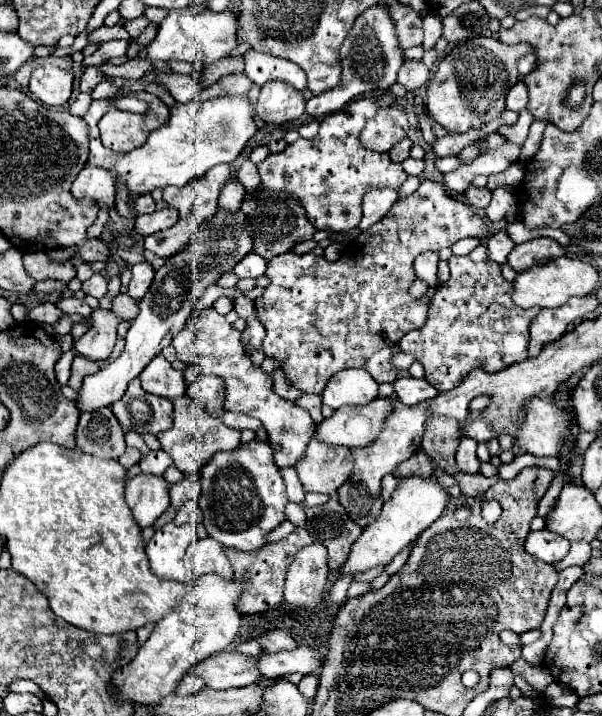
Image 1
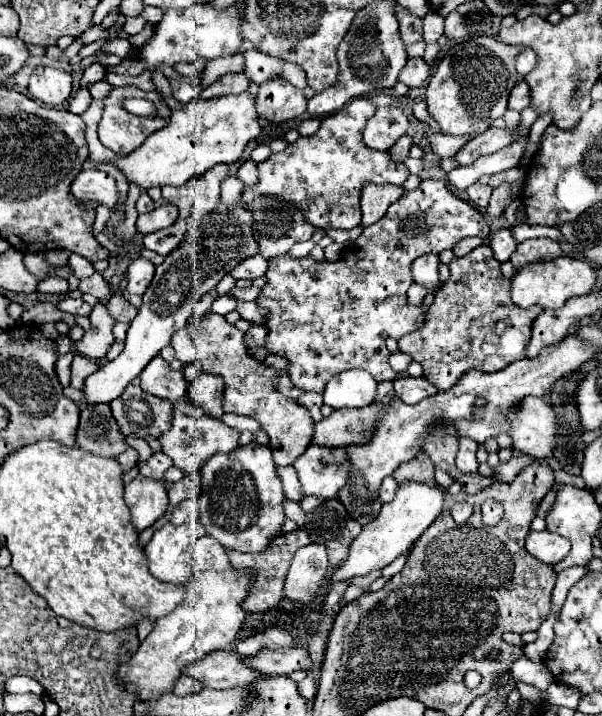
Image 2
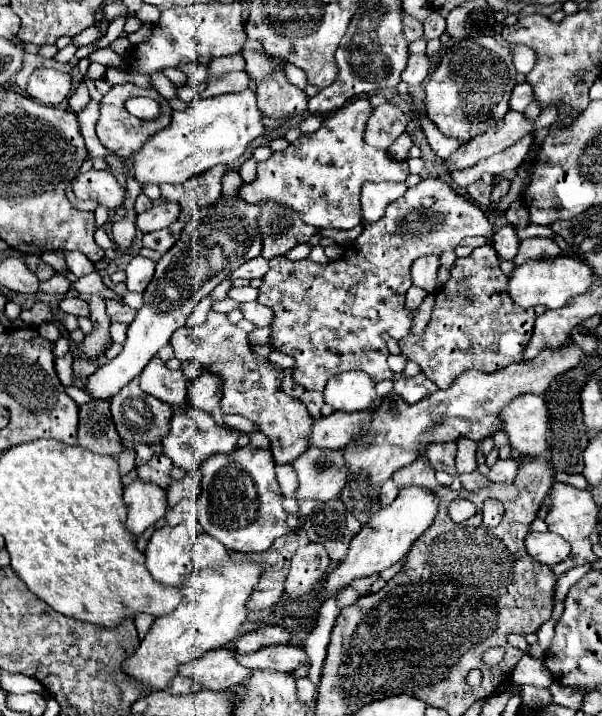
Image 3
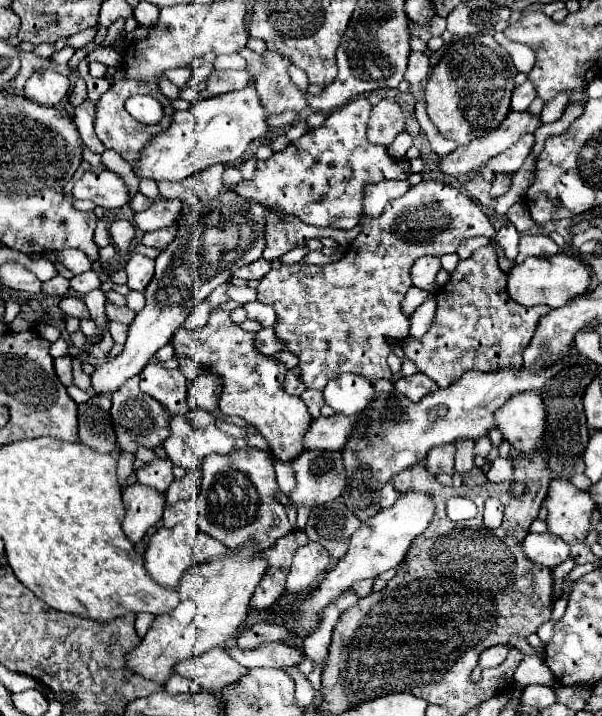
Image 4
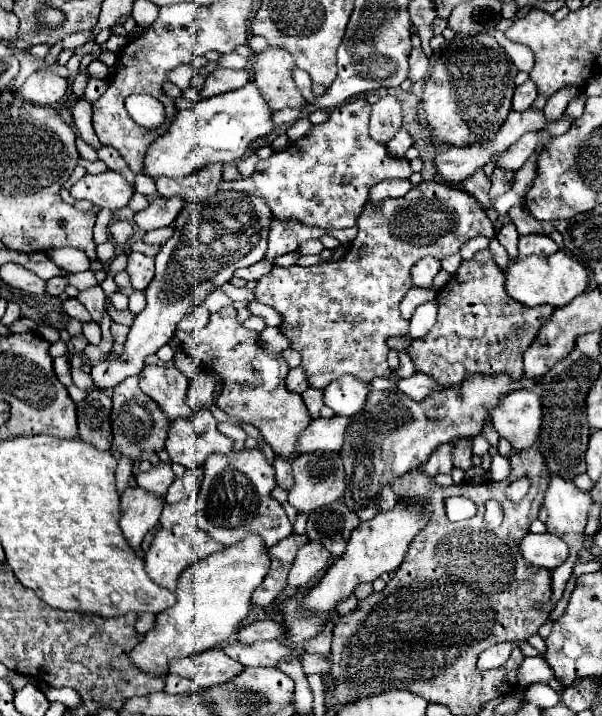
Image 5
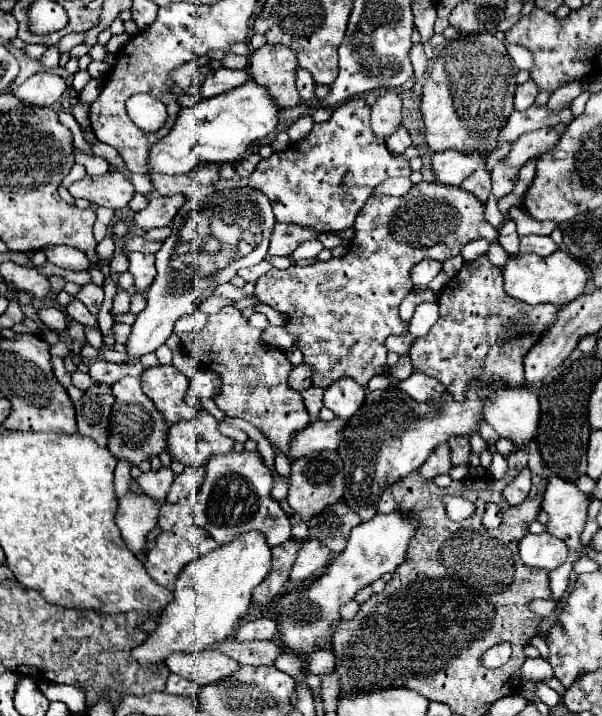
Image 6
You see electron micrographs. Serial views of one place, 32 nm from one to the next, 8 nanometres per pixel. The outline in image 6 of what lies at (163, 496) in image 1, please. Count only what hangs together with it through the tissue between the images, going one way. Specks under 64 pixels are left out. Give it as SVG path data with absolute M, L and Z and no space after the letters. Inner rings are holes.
M128 492L128 496L118 502L116 526L120 528L122 540L134 554L144 550L146 536L156 526L158 508L160 504L156 504L156 500L134 492Z

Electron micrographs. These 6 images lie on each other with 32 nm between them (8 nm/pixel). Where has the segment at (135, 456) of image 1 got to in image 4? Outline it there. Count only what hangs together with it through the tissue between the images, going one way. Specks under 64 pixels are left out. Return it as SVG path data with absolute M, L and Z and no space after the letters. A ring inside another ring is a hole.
M120 454L118 458L118 484L120 488L126 486L126 478L132 474L132 464L134 464L134 456L128 456L128 454Z

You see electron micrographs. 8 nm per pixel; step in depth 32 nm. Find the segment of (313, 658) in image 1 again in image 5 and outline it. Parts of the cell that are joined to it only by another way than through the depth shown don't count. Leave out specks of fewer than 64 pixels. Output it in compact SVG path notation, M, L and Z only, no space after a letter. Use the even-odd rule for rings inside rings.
M264 640L254 642L250 646L242 646L240 642L222 644L220 646L230 658L240 662L242 666L276 666L282 658L296 656L286 644L278 640Z

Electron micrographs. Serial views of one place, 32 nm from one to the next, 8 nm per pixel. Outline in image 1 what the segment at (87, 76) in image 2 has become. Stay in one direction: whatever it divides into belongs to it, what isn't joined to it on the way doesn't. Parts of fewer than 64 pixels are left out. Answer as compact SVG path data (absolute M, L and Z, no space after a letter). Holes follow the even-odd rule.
M90 66L90 68L86 68L86 72L84 72L82 80L80 80L80 90L90 94L90 92L92 92L92 88L94 88L102 78L104 78L104 74L100 72L100 68L98 68L98 66Z

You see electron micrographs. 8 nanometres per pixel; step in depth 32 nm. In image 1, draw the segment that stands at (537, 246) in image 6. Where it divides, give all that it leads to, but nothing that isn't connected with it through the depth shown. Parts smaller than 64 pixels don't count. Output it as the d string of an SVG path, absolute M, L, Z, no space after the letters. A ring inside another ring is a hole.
M536 238L536 240L528 240L518 244L510 256L508 256L508 264L516 270L516 272L524 272L526 268L534 266L534 264L546 264L550 260L556 260L560 256L564 256L566 250L552 238Z

